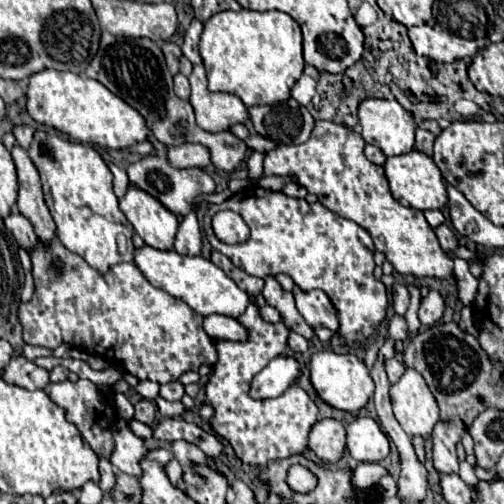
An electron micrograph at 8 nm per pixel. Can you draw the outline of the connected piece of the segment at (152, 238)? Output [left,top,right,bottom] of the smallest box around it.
[120,185,178,251]

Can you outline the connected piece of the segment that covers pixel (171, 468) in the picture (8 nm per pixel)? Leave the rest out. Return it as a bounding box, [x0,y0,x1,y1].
[164,459,182,487]

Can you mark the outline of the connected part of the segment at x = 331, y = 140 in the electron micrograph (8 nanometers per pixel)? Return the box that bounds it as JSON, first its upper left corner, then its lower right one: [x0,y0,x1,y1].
[264,121,454,279]

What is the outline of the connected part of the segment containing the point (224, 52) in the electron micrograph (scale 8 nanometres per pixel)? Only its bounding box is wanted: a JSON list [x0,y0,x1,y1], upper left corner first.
[200,9,304,107]

